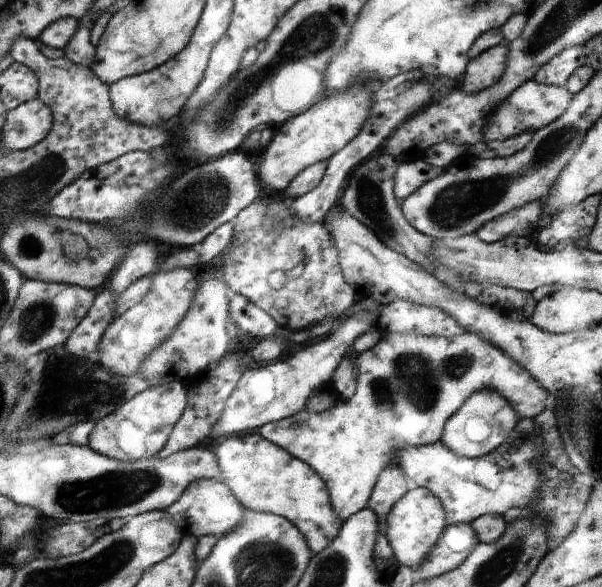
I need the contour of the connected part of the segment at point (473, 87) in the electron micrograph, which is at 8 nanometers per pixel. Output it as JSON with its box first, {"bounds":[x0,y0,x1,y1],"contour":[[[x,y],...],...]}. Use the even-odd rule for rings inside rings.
{"bounds":[463,44,509,94],"contour":[[[499,44],[470,59],[463,77],[463,90],[466,94],[481,93],[493,87],[507,69],[509,46]]]}

